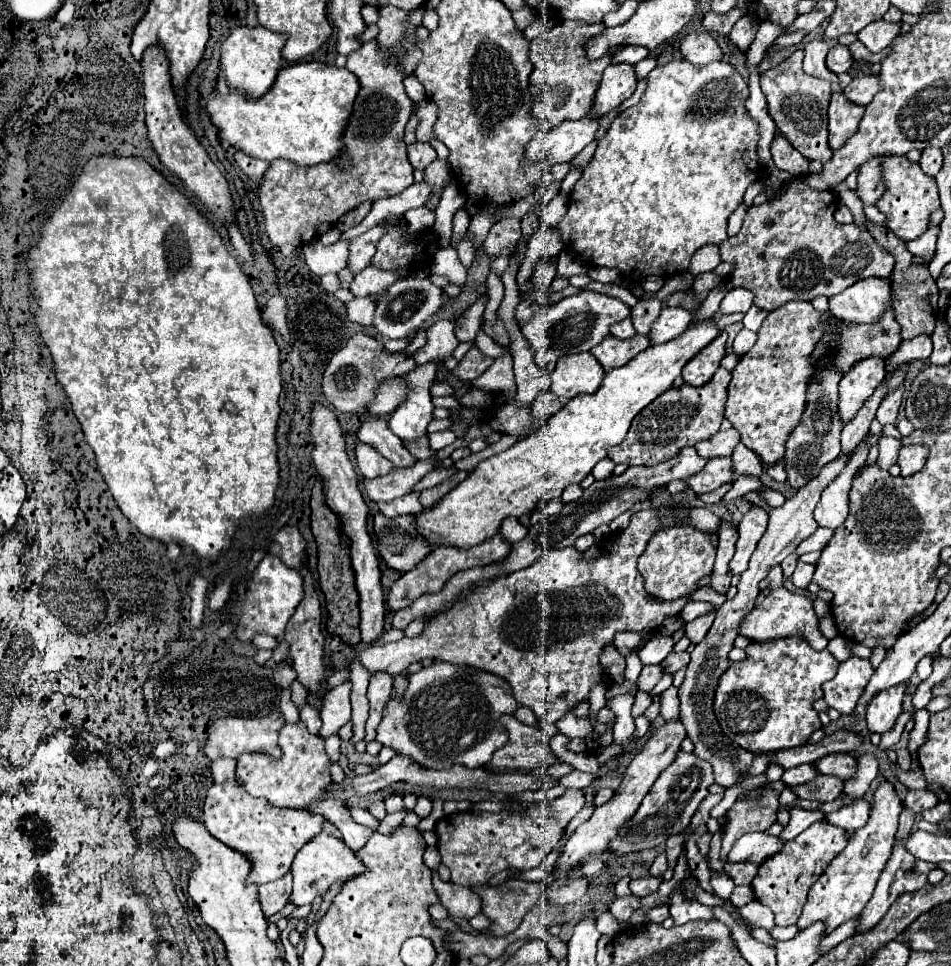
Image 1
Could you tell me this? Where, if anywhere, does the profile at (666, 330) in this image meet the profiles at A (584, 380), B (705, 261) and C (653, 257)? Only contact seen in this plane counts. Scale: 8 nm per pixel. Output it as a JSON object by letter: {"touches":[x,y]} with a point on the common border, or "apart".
{"A":"apart","B":"apart","C":"apart"}

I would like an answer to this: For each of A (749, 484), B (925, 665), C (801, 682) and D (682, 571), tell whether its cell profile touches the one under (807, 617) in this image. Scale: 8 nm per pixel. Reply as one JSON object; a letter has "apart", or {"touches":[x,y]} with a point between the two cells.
{"A":"apart","B":"apart","C":{"touches":[790,635]},"D":"apart"}

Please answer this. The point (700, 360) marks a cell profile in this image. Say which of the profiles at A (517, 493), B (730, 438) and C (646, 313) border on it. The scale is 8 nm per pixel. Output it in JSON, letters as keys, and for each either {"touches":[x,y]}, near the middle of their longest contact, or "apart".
{"A":{"touches":[698,351]},"B":"apart","C":"apart"}

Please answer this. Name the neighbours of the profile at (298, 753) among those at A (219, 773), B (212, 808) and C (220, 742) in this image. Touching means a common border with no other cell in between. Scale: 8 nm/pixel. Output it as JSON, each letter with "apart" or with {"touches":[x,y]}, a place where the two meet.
{"A":{"touches":[235,770]},"B":{"touches":[276,805]},"C":{"touches":[265,752]}}

